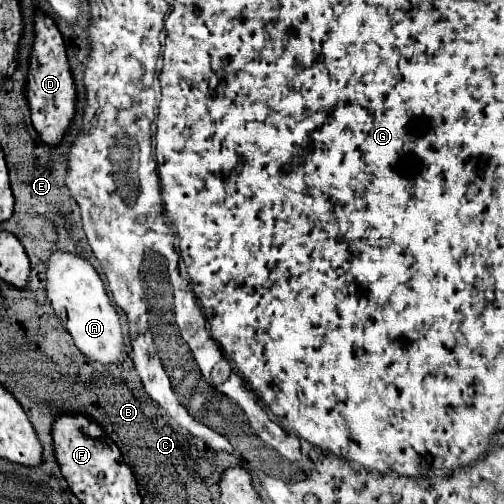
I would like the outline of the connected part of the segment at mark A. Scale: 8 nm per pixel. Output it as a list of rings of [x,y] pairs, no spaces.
[[[53,253],[45,271],[45,291],[57,318],[75,339],[77,349],[103,365],[115,363],[123,351],[119,313],[113,309],[99,273],[89,261],[73,253]]]

